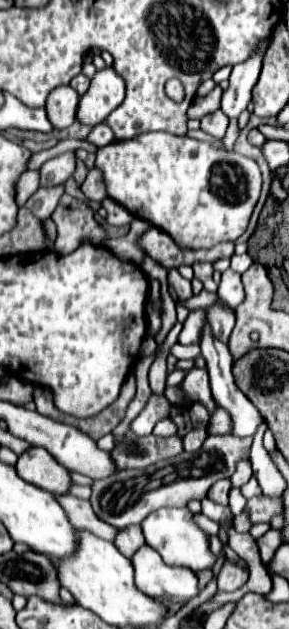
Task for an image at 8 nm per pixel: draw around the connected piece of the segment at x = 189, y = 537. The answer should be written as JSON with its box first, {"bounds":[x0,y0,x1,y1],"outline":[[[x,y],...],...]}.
{"bounds":[141,507,219,571],"outline":[[[163,507],[147,515],[141,527],[147,539],[147,545],[159,551],[159,555],[163,557],[167,565],[187,567],[191,571],[203,571],[203,569],[213,571],[215,569],[219,557],[209,549],[209,535],[193,521],[193,513],[187,507]]]}

